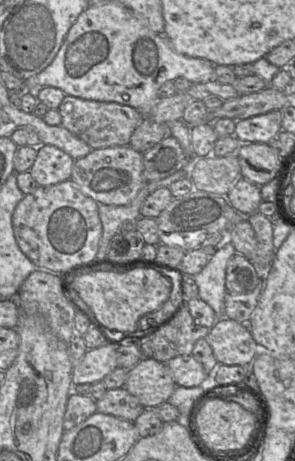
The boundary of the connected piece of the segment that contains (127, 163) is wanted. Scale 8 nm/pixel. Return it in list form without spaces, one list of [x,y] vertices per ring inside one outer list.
[[[129,145],[94,149],[74,161],[72,180],[86,196],[99,204],[124,206],[130,203],[145,185],[144,159]]]

